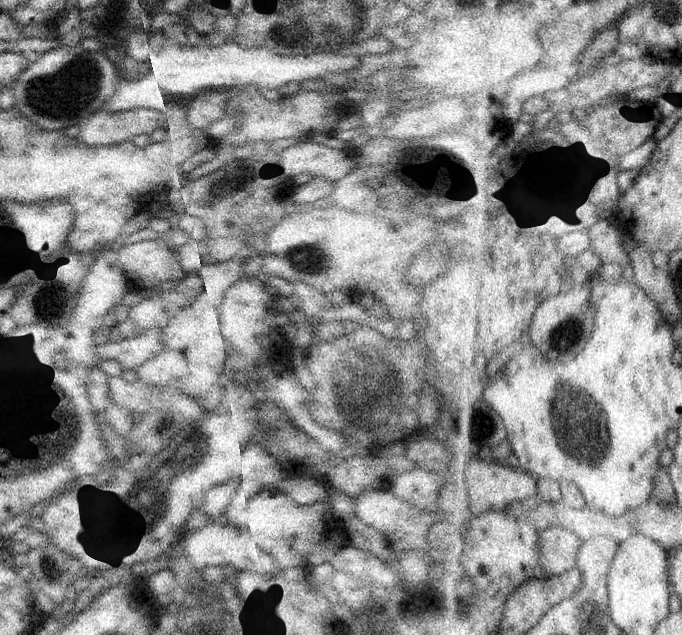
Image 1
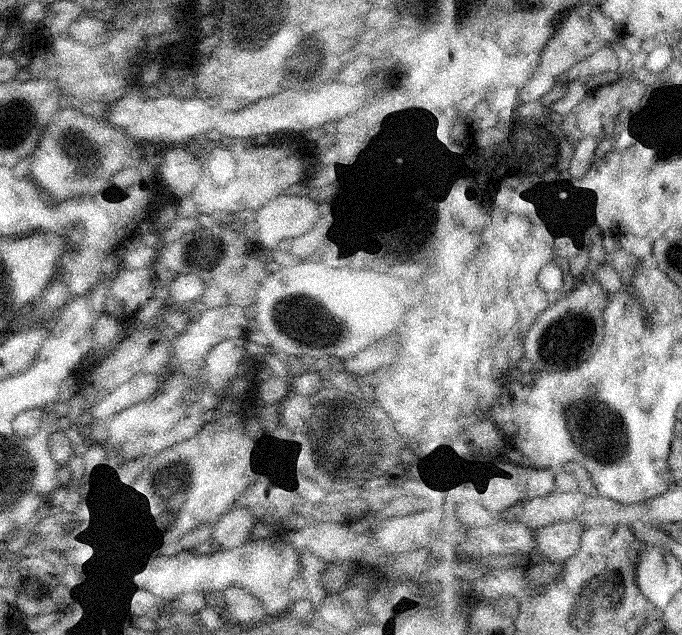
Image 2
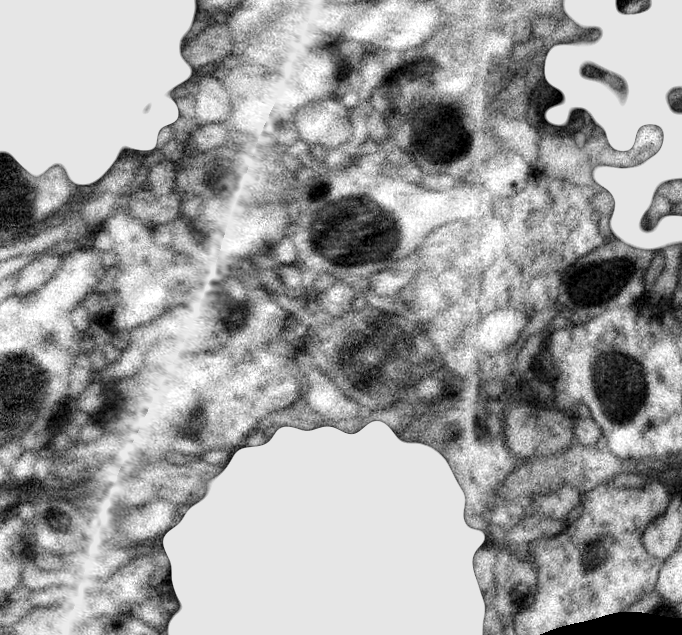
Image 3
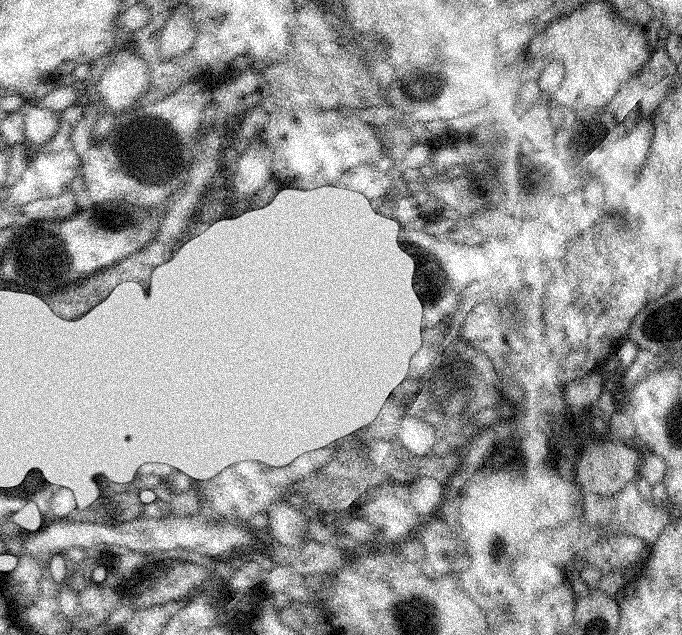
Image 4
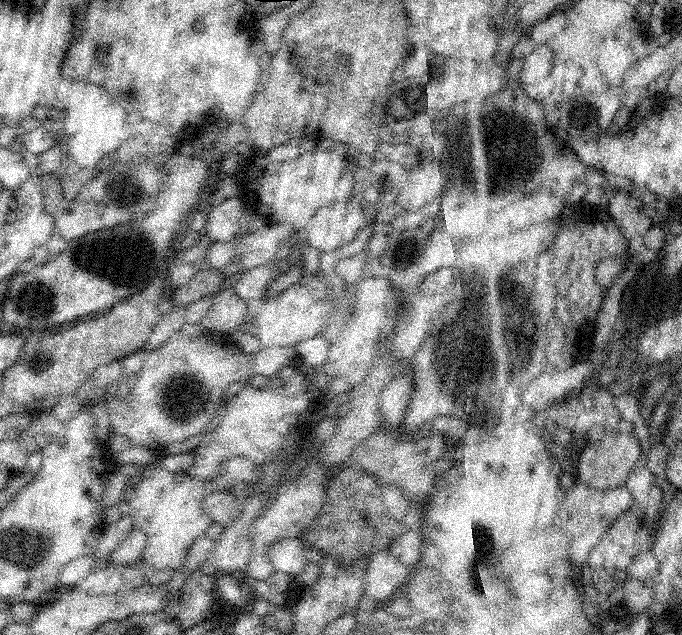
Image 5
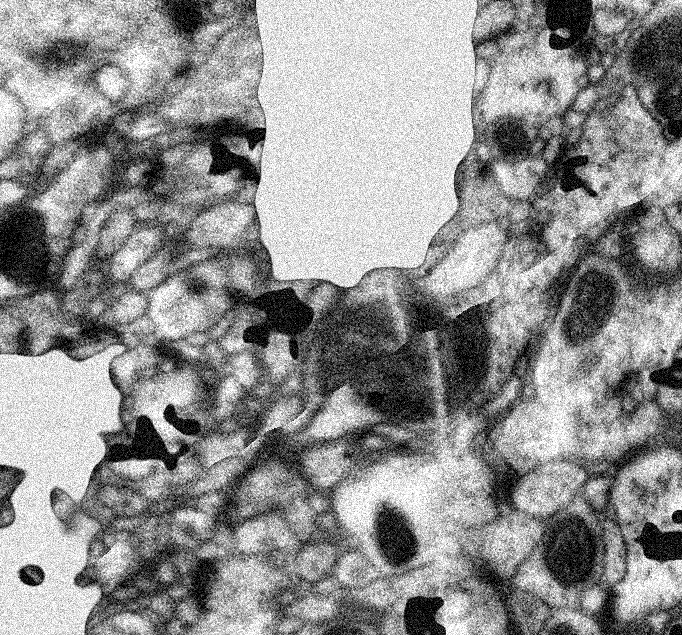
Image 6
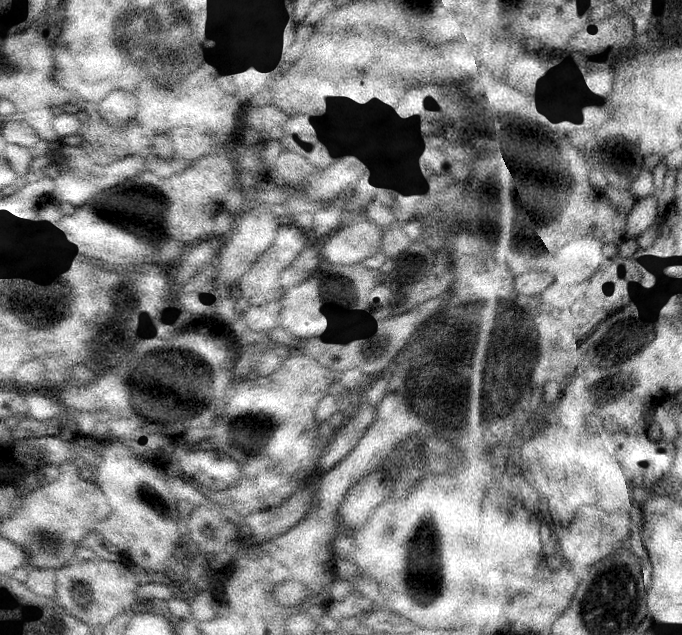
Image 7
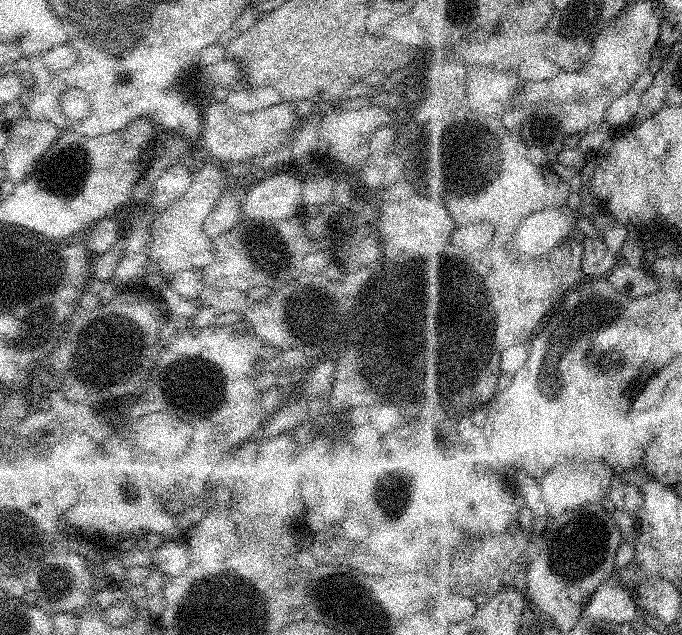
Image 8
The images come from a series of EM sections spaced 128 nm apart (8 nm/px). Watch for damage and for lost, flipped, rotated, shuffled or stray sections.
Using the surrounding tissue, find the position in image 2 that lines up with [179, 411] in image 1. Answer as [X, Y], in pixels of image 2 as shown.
[147, 449]

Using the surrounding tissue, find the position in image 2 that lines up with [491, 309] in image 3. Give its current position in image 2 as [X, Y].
[469, 377]

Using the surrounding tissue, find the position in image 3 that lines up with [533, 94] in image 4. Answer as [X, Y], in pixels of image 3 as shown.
[524, 43]

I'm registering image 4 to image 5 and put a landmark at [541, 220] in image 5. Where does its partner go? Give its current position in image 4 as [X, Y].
[593, 223]

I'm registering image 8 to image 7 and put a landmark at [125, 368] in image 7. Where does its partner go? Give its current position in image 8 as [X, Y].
[66, 337]

